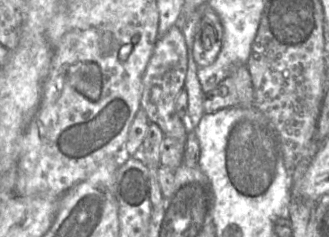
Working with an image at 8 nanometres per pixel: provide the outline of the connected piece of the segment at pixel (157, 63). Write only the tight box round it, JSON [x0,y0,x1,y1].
[141,25,188,141]

